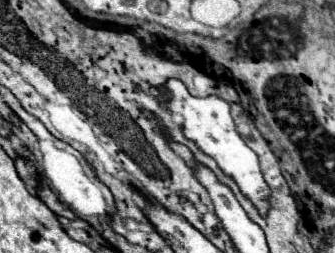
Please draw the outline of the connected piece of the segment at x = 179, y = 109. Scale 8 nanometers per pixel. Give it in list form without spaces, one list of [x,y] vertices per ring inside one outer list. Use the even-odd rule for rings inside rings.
[[[167,79],[165,85],[161,87],[149,87],[149,93],[155,97],[167,95],[165,107],[171,115],[181,115],[183,117],[183,135],[193,141],[205,155],[213,157],[219,165],[219,169],[229,175],[241,189],[241,193],[257,207],[259,215],[267,215],[269,211],[269,195],[271,189],[265,183],[261,165],[259,165],[259,157],[257,153],[247,147],[247,143],[241,139],[235,121],[231,117],[231,107],[225,99],[221,99],[219,95],[207,95],[207,97],[193,97],[187,87],[179,81],[179,79]]]

